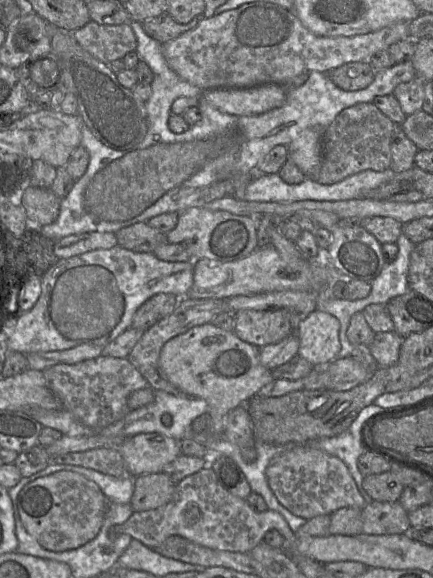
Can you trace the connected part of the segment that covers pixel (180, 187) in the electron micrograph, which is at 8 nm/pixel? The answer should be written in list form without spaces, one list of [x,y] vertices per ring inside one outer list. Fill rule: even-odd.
[[[131,20],[129,25],[137,39],[136,52],[139,59],[144,61],[153,72],[152,95],[145,103],[148,114],[148,132],[137,148],[116,151],[104,145],[83,123],[81,145],[89,152],[88,168],[85,174],[75,181],[71,191],[61,199],[57,219],[51,224],[37,227],[39,233],[51,240],[58,241],[69,235],[93,231],[117,233],[124,227],[147,222],[161,214],[183,212],[193,207],[205,207],[207,203],[202,200],[203,191],[212,184],[226,180],[233,174],[251,171],[272,148],[277,145],[287,146],[302,130],[311,126],[326,128],[343,109],[362,102],[370,103],[377,96],[392,94],[398,84],[409,82],[417,77],[417,72],[410,60],[395,63],[389,68],[375,70],[373,81],[364,89],[345,91],[336,86],[327,73],[312,71],[301,86],[285,87],[287,95],[282,106],[259,115],[226,114],[204,99],[200,99],[198,105],[202,115],[200,121],[186,132],[177,134],[171,131],[168,125],[173,102],[180,97],[199,97],[202,91],[182,79],[169,67],[162,53],[163,44],[147,35],[141,23]]]

